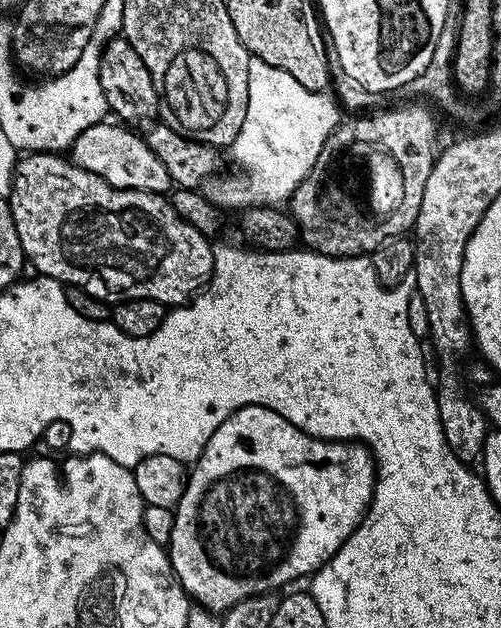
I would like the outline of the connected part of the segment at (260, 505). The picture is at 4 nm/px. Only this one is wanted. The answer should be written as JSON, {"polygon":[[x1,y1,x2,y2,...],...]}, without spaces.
{"polygon":[[246,406,237,412,233,412,222,424,216,426,213,436,209,436,209,444,205,444,205,448,199,451,199,457,194,459,193,465,190,467,187,475,187,487,181,496,181,500,174,508,175,524,174,532,172,534,173,547,175,546,175,554,173,550,173,565,175,568,175,575,179,577,179,583,183,585,183,591,187,597,194,600,196,603,203,603,209,610,213,612,225,612,231,606,235,606,241,600,252,598,258,594,270,594,272,592,279,592,282,586,287,586,290,582,295,582,298,578,311,576,321,568,323,568,327,561,339,551,341,544,345,544,345,540,351,533,355,531,355,527,363,520,363,515,366,514,368,506,371,504,371,493,375,490,375,459,371,457,371,451,367,449,366,445,356,444,353,442,328,442,326,438,313,438,306,434,301,428,297,428,293,424,289,424,289,420,285,420,285,416,281,416,277,412,273,412,268,406]]}

